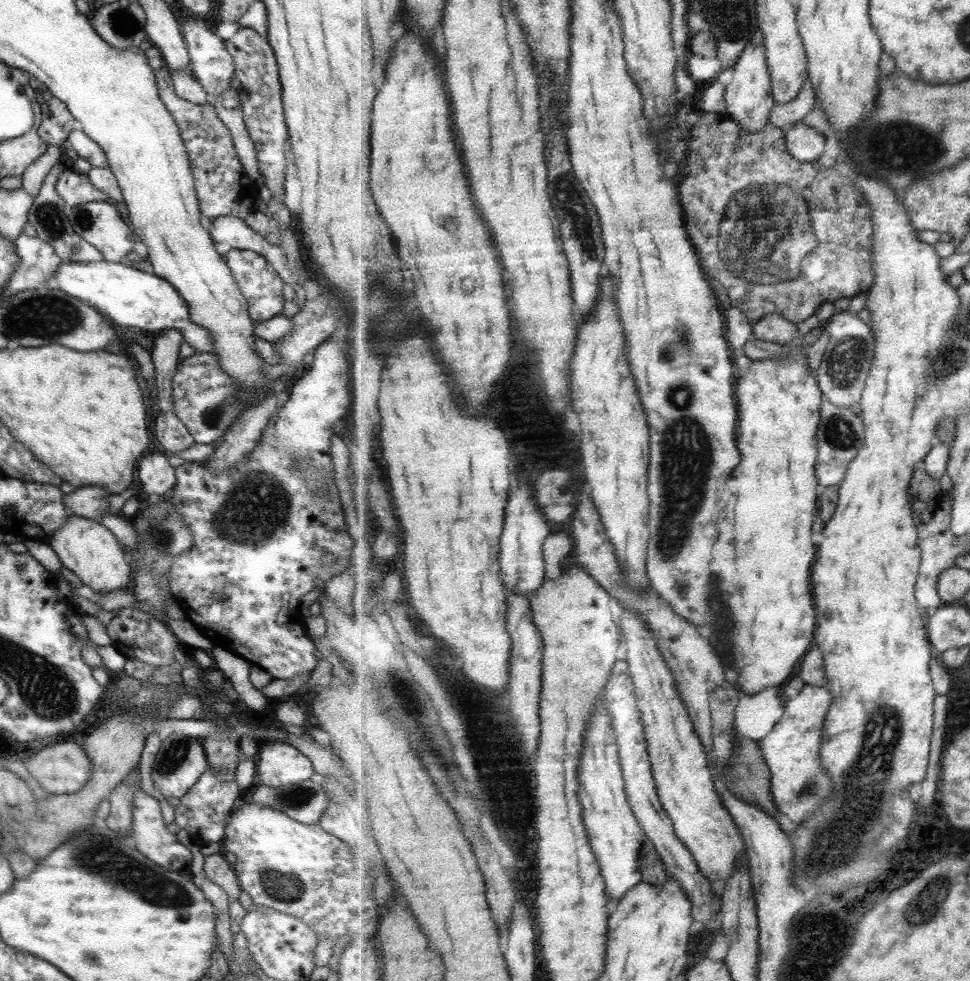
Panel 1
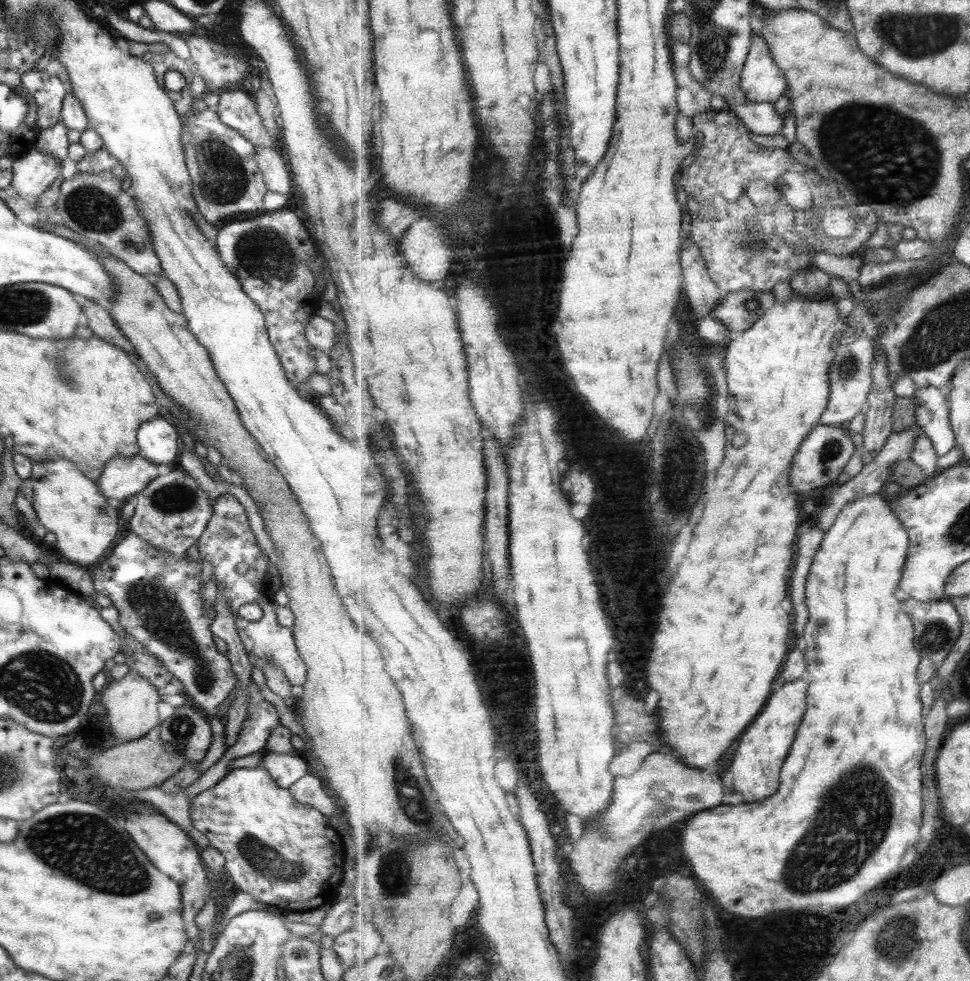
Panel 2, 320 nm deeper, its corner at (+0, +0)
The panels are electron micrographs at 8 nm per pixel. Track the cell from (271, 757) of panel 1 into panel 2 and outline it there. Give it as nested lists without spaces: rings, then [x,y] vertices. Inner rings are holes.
[[[264,753],[261,764],[275,782],[275,786],[283,790],[288,790],[293,782],[297,782],[301,776],[309,772],[309,765],[300,753],[294,755]]]

